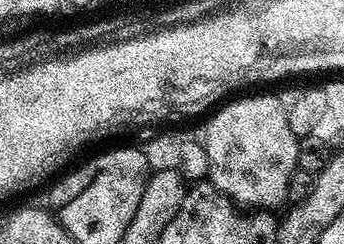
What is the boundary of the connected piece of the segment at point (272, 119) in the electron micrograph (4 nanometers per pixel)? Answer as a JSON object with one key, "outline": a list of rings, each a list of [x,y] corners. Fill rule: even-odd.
{"outline":[[[255,94],[252,98],[239,98],[236,102],[225,105],[220,105],[214,111],[216,114],[207,122],[207,135],[202,135],[201,138],[205,152],[208,153],[206,177],[211,185],[234,198],[236,203],[246,204],[251,208],[275,208],[271,206],[284,205],[289,176],[299,164],[297,160],[299,139],[296,138],[293,128],[289,128],[285,102],[271,94]]]}

